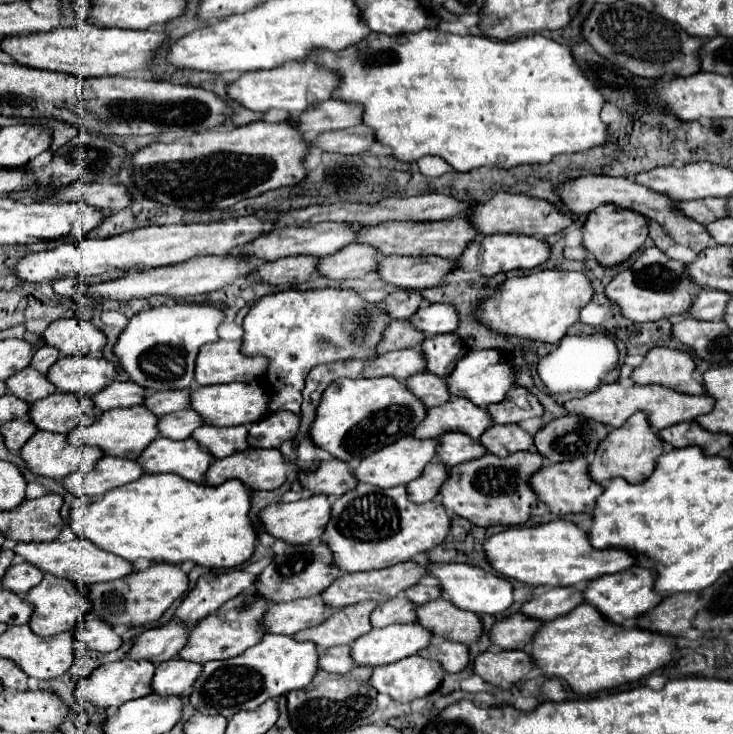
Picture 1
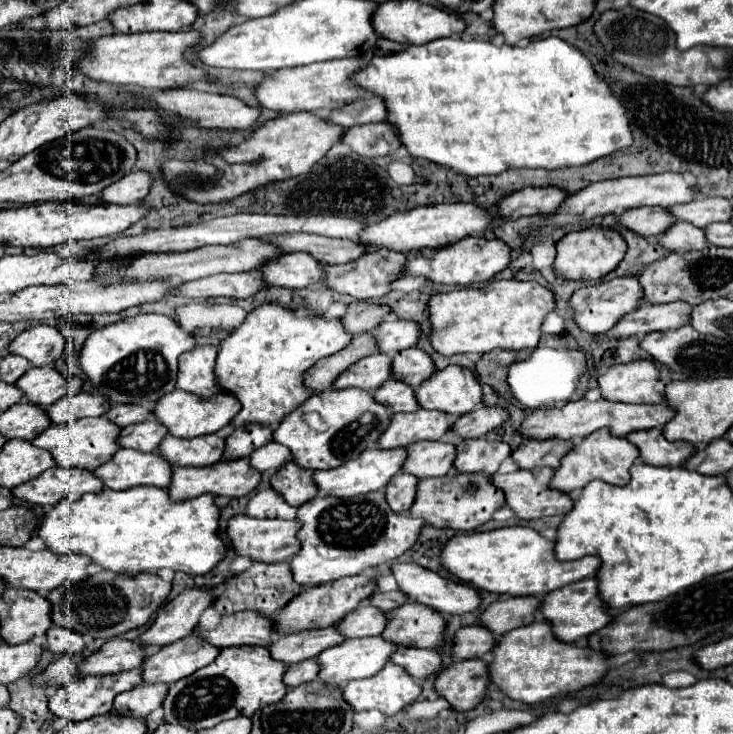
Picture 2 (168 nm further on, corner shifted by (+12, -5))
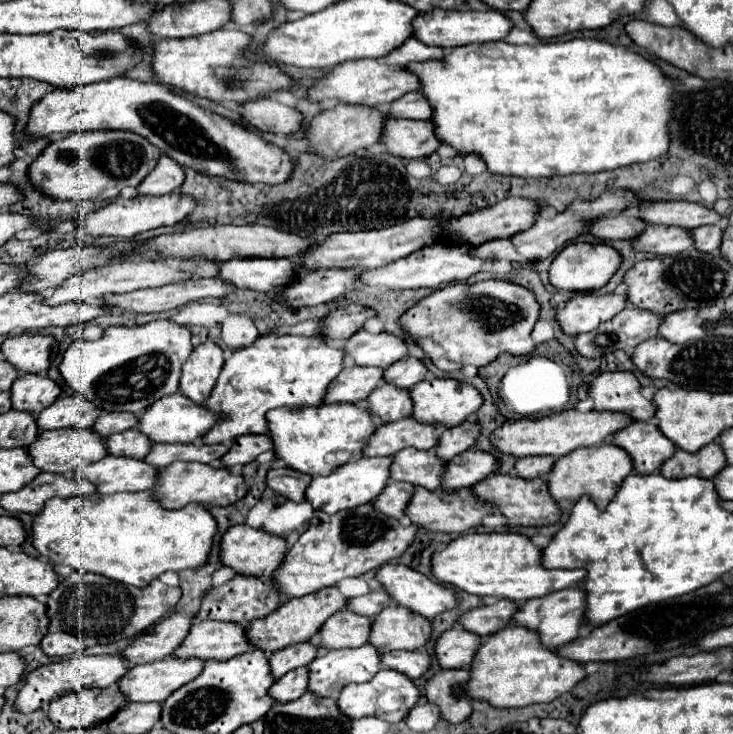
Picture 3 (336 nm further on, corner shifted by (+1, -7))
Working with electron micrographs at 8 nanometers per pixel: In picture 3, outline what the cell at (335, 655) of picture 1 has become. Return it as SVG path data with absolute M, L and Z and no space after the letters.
M295 668L291 672L287 672L285 676L281 676L279 680L275 680L275 684L271 686L269 694L275 702L291 702L299 696L303 696L307 690L307 668Z

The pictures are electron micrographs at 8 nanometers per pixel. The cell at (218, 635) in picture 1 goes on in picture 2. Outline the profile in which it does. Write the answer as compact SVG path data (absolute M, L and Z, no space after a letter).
M196 634L180 638L168 646L162 646L156 654L146 658L142 666L144 682L178 682L198 668L208 666L218 658L218 654L220 648L212 646Z

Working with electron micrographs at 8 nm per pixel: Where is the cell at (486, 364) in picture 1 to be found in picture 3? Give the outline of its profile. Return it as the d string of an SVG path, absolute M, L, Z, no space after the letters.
M431 378L431 380L423 380L419 384L415 384L415 388L409 390L411 400L413 400L413 418L421 424L429 424L437 430L443 428L453 428L461 422L465 422L471 414L477 412L477 408L481 406L481 394L463 382L457 382L453 378Z

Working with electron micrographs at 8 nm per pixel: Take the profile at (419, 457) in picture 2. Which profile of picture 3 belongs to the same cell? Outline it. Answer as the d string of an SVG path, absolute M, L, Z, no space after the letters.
M403 448L391 456L391 480L409 482L413 486L423 486L427 490L439 488L439 474L443 474L443 460L439 460L431 450Z

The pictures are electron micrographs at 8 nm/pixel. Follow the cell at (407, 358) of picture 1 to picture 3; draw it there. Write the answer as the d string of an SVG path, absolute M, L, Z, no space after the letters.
M343 368L327 386L323 404L361 404L383 382L383 372L381 368Z

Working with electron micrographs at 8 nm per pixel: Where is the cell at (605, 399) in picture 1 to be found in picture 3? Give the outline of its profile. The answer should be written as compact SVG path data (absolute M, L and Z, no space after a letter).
M563 410L563 412L553 412L549 416L541 416L535 420L523 418L515 422L503 422L499 428L493 430L491 434L491 444L503 452L511 454L515 458L525 458L525 456L567 456L575 448L591 448L599 444L607 444L619 428L625 428L631 422L629 416L617 414L617 412L577 412L577 410Z

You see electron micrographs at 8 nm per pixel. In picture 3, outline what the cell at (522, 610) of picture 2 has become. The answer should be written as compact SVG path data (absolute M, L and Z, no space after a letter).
M499 600L497 604L491 606L479 606L473 610L467 610L465 614L461 614L457 618L457 622L477 634L477 636L489 636L491 632L497 632L499 628L503 628L507 624L507 620L511 620L511 614L515 612L517 604L511 600Z

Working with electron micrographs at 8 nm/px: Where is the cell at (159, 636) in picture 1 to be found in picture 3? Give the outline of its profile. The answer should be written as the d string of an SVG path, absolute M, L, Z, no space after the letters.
M77 656L61 662L51 662L47 666L39 666L37 670L25 676L23 686L17 690L15 708L23 714L29 714L35 710L47 710L47 706L53 700L69 692L79 692L83 688L113 686L125 674L125 670L127 670L127 662L121 656Z

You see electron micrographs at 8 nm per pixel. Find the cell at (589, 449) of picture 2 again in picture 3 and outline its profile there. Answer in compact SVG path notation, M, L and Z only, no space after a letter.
M603 444L603 446L595 446L595 448L577 448L575 452L557 458L547 486L549 486L549 494L555 500L579 500L581 496L589 496L597 508L605 508L615 492L619 490L619 484L623 484L621 480L633 470L633 462L627 456L625 450L621 450L615 444Z

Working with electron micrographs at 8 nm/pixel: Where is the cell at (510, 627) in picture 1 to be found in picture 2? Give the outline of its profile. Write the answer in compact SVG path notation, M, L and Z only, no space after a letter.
M484 626L460 628L454 636L452 654L458 660L468 658L488 658L496 646L496 636Z

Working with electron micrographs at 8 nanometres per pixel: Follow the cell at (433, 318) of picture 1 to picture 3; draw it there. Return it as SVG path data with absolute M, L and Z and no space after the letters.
M359 330L347 340L343 352L353 360L355 366L387 368L393 362L407 356L407 344L393 334L385 334L385 332L371 334Z

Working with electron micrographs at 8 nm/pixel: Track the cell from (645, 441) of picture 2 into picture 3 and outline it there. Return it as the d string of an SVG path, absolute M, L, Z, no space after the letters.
M631 422L613 434L611 444L623 448L631 456L639 474L657 472L659 466L675 452L675 444L659 432L655 422Z

